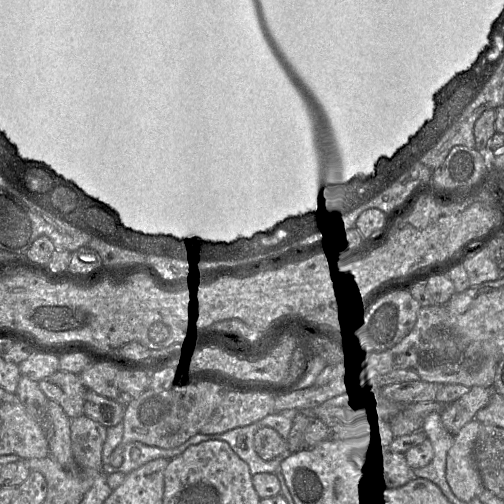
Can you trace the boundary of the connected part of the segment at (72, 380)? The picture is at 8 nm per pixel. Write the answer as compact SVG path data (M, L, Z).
M58 370L38 383L47 399L58 403L70 419L83 415L88 390L79 374Z

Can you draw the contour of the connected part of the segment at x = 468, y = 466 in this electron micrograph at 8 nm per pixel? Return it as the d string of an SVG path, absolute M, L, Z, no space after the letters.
M475 418L463 426L454 436L447 454L447 483L453 494L464 502L477 498L485 489L474 458L480 427L481 423Z

